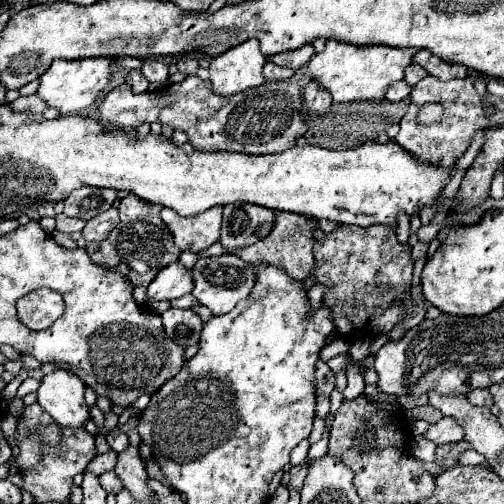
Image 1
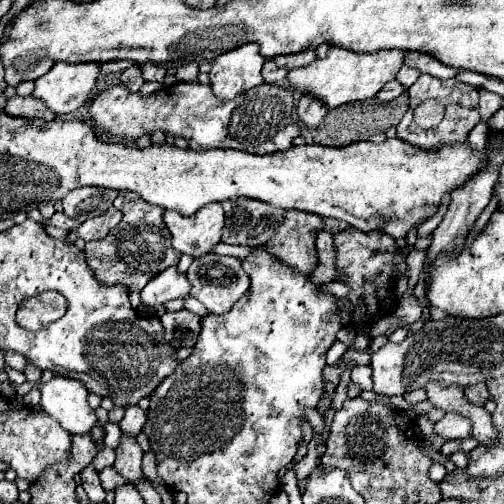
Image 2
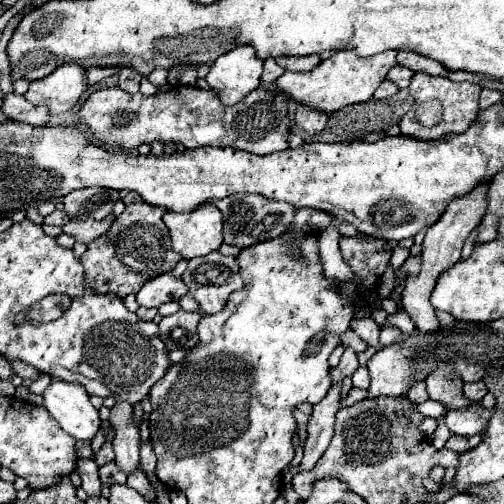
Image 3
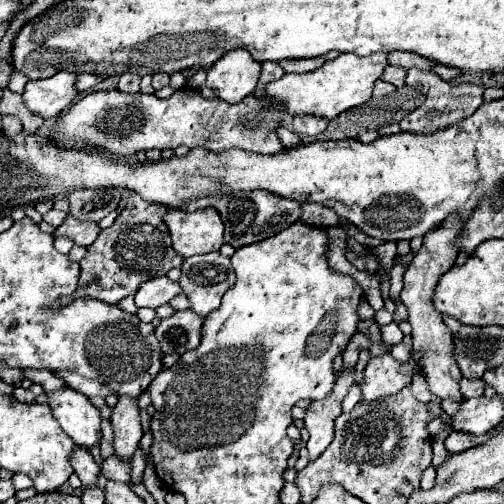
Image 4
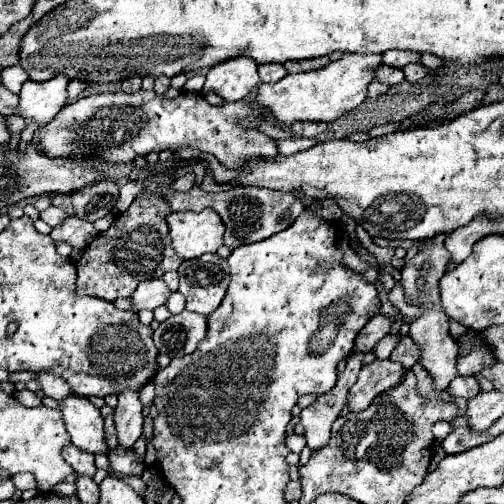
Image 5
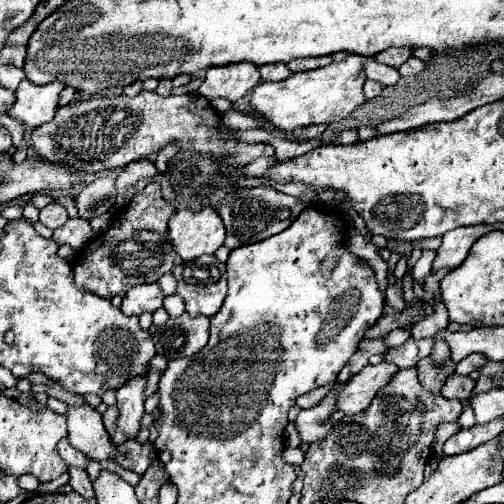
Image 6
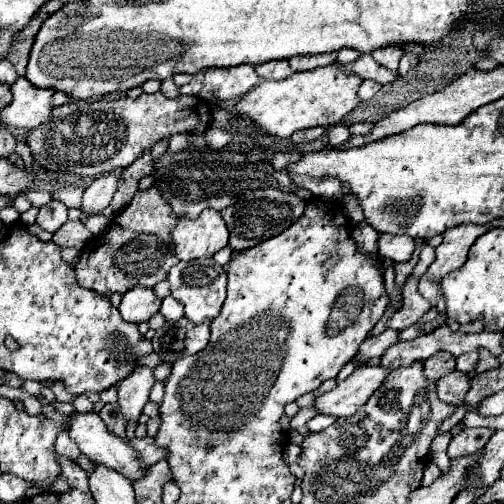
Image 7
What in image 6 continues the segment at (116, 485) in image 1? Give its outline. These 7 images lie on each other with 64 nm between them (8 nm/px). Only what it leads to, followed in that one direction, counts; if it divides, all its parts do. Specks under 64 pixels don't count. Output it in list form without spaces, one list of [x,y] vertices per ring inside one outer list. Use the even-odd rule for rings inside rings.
[[[126,440],[120,446],[120,452],[124,452],[124,460],[120,460],[124,468],[136,474],[144,474],[146,468],[158,458],[158,452],[150,442],[140,444],[138,440]]]

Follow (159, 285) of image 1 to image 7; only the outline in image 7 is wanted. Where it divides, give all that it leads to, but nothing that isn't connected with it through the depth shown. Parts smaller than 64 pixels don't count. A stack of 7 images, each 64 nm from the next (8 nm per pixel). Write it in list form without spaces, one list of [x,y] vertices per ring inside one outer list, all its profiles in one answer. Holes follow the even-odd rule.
[[[132,288],[122,296],[118,310],[126,322],[142,324],[160,310],[160,298],[150,288]]]

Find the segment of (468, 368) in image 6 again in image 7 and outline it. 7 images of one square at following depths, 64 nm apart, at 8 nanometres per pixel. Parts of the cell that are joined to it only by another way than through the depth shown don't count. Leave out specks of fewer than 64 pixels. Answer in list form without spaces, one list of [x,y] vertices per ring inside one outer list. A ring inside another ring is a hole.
[[[466,352],[456,358],[456,370],[472,372],[476,368],[476,360],[478,360],[478,352]]]

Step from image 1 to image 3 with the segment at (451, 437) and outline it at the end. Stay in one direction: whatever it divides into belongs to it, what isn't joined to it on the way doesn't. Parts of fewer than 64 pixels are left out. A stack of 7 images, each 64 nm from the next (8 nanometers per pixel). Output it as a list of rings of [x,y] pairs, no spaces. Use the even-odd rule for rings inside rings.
[[[472,402],[466,408],[450,410],[444,418],[444,424],[456,436],[474,436],[474,434],[480,434],[482,430],[488,428],[494,414],[496,414],[496,406],[484,408],[482,402]]]

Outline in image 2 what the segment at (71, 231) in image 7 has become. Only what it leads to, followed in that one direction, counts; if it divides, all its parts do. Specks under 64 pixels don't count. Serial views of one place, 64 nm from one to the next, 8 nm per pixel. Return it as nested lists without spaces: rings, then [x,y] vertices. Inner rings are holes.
[[[110,208],[108,212],[104,212],[104,216],[86,220],[86,222],[82,222],[78,228],[74,228],[72,232],[76,232],[78,238],[82,238],[82,240],[86,240],[86,242],[88,242],[88,240],[98,240],[98,238],[106,236],[106,234],[120,222],[120,216],[122,216],[120,210]]]

